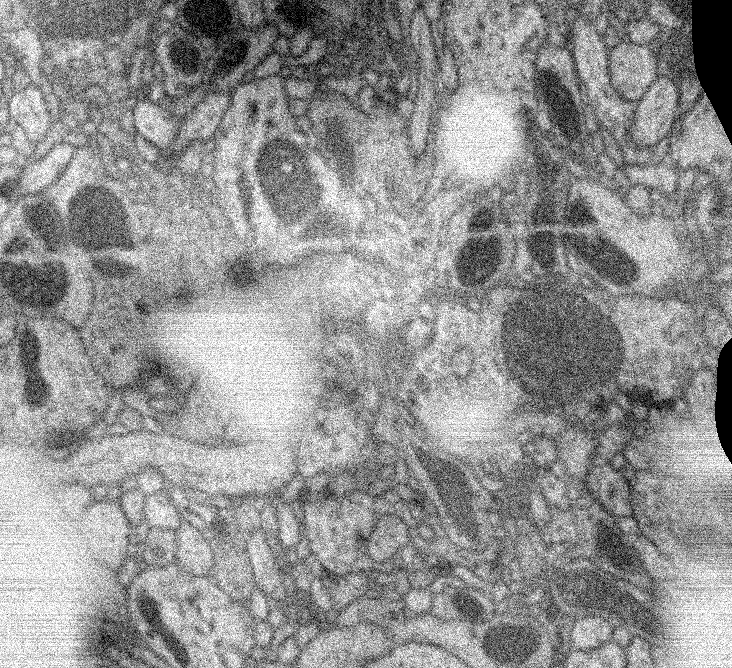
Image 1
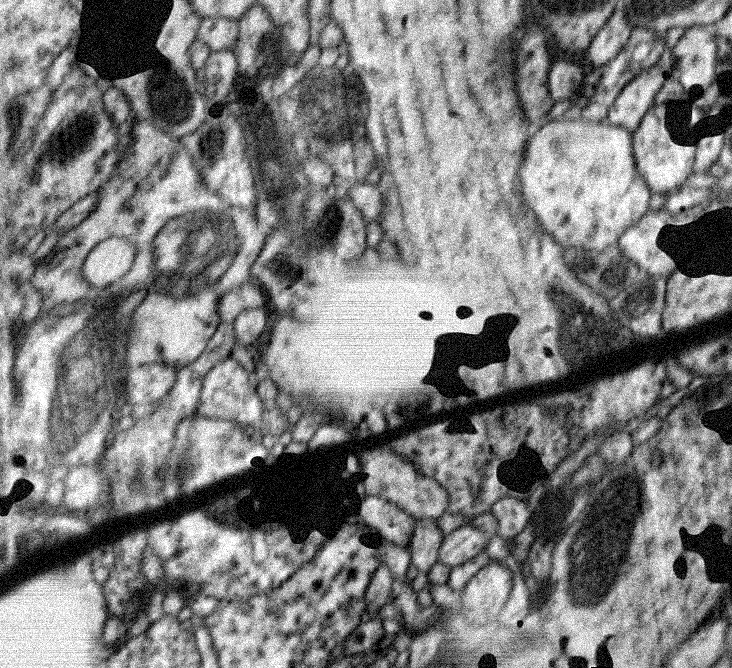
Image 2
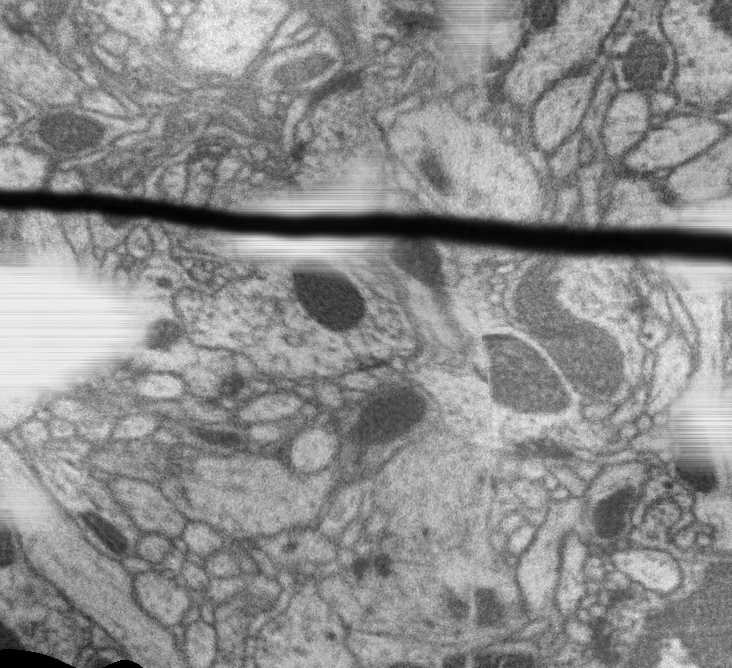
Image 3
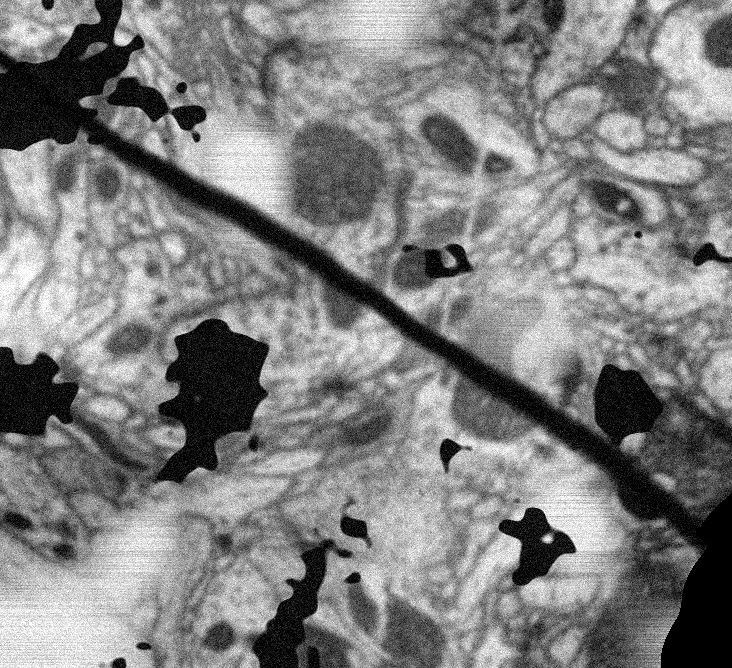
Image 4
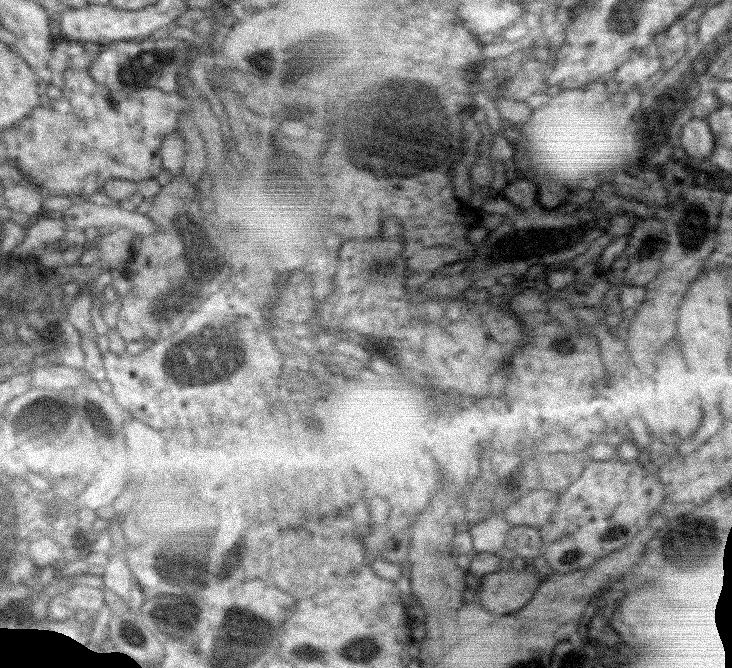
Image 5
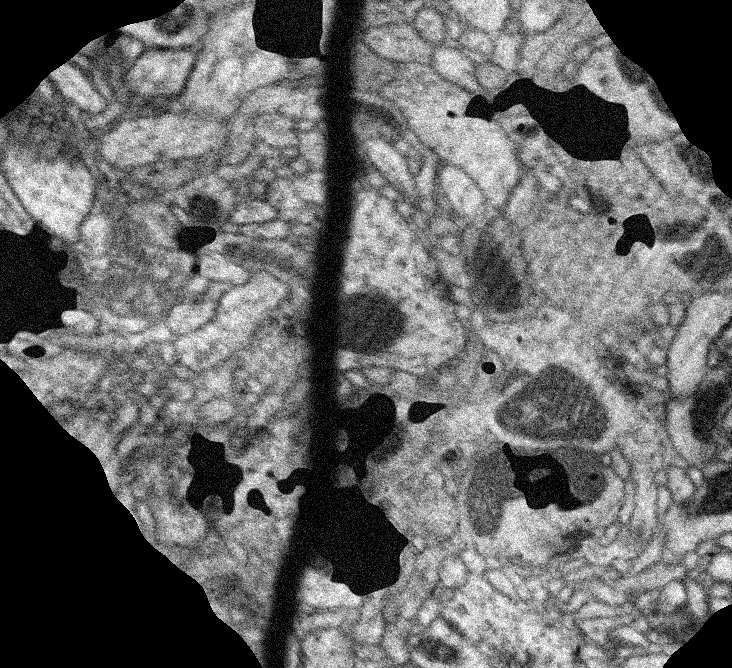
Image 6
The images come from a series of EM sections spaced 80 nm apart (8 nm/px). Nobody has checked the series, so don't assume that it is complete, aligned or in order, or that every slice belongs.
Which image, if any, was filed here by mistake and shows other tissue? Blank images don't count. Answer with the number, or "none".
2

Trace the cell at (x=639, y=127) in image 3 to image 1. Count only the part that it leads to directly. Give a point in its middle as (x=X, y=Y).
(x=633, y=66)

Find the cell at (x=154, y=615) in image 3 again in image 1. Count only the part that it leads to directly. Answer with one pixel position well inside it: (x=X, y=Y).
(x=103, y=528)

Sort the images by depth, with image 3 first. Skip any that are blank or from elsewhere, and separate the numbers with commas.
3, 6, 4, 5, 1

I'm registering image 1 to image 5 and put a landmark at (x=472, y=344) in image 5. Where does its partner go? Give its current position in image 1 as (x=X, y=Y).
(x=343, y=459)

